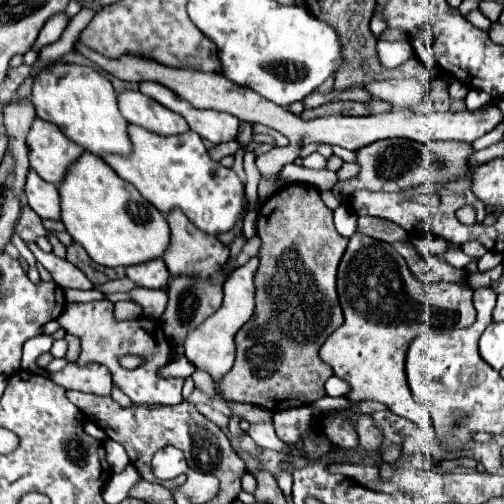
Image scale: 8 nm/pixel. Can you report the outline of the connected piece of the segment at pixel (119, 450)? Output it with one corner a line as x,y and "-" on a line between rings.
106,440
106,442
104,442
104,448
106,448
106,460
108,460
112,472
122,472
122,470
130,464
126,450
124,450
118,442

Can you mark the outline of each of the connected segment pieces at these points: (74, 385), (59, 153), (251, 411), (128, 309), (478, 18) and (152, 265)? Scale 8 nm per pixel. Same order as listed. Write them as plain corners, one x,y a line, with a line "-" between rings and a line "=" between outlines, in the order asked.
68,362
64,370
52,374
52,380
64,386
66,390
78,390
78,392
98,394
98,396
110,396
110,390
112,390
112,376
108,368
94,362
86,366
=
40,118
34,120
28,132
28,156
30,166
40,178
58,184
64,178
68,164
76,162
82,152
84,150
76,142
68,140
60,128
=
228,402
228,404
230,404
234,414
240,414
248,422
262,422
262,420
272,418
272,412
268,412
264,408
258,408
258,406
252,406
252,404
236,404
236,402
=
116,302
114,306
114,316
118,320
133,320
143,316
143,309
136,302
=
472,10
472,12
468,12
468,14
466,14
466,20
472,22
472,24
474,24
476,28
480,28
480,30
488,30
490,24
492,24
480,10
=
162,258
126,268
126,276
142,288
164,288
168,284
168,278
170,278
168,268
166,268

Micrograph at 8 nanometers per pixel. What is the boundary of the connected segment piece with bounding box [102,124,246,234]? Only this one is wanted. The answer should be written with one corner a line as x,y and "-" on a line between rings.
128,124
128,136
132,142
132,152
128,156
104,154
102,160
120,178
134,184
162,214
168,214
172,208
182,208
182,212
208,234
230,230
236,220
246,214
242,208
244,184
230,168
224,168
208,156
202,138
196,136
196,132
160,136
142,126

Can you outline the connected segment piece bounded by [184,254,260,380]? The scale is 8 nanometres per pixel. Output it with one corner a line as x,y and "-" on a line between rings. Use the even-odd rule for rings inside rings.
256,254
242,268
232,272
232,276
224,284
224,302
222,302
222,306
212,316
208,316
198,328
190,330
186,340
184,340
186,358
196,368
208,370
214,380
220,380
220,376
224,376
232,368
234,352
236,352
234,336
250,320
250,316
254,314
254,274
258,270
258,262
260,262
260,256

